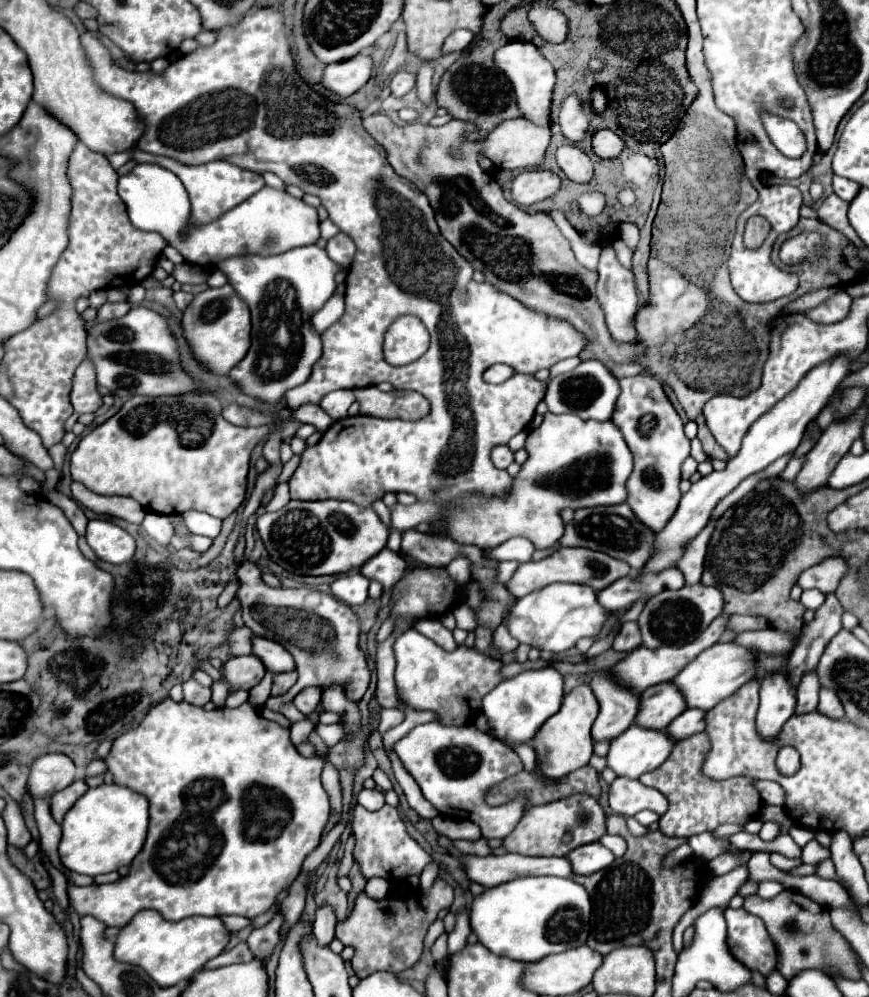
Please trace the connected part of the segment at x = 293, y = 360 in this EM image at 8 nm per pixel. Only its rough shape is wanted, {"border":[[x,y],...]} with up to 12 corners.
{"border":[[311,244],[225,258],[247,302],[247,356],[229,372],[277,404],[321,358],[311,316],[345,268]]}

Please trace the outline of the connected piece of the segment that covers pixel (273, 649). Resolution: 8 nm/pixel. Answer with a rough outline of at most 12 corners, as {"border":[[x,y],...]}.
{"border":[[253,638],[253,654],[269,672],[291,672],[295,660],[277,642]]}

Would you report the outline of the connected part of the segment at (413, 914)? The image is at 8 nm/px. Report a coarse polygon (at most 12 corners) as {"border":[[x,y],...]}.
{"border":[[437,878],[407,906],[359,892],[335,936],[359,978],[419,960],[427,928],[453,904]]}

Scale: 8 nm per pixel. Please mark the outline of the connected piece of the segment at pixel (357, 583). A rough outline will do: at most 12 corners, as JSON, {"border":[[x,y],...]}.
{"border":[[361,572],[331,584],[333,596],[349,606],[367,600],[369,580]]}

